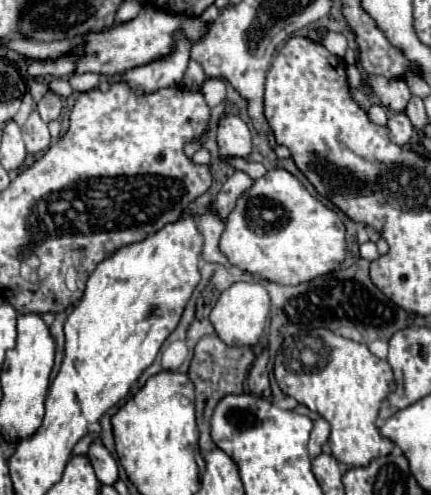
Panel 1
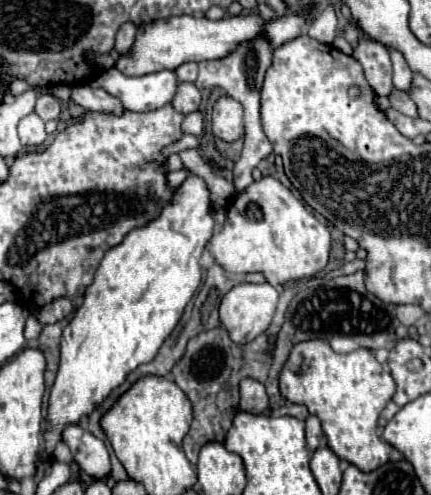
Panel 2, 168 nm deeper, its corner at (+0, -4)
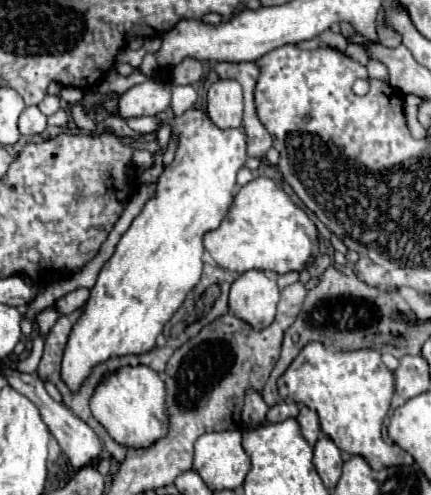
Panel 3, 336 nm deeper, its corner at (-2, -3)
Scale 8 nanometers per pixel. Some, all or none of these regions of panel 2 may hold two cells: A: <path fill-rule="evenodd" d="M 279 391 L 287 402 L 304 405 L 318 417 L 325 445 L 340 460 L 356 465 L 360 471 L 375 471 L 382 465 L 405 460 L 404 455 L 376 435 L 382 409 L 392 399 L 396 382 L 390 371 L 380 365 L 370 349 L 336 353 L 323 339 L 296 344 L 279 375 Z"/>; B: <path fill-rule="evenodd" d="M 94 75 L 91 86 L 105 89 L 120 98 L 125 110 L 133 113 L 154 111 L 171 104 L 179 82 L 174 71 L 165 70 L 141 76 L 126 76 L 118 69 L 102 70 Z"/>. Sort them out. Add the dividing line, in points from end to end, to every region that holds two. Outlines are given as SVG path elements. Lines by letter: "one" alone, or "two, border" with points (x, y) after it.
A: one
B: one

